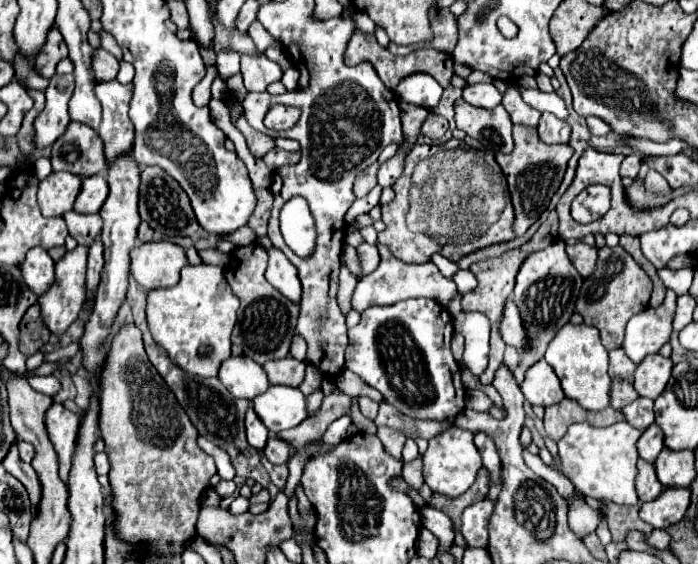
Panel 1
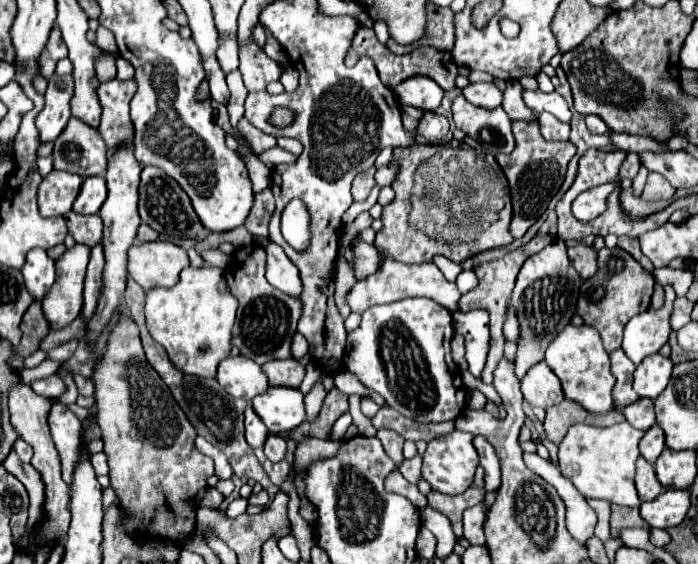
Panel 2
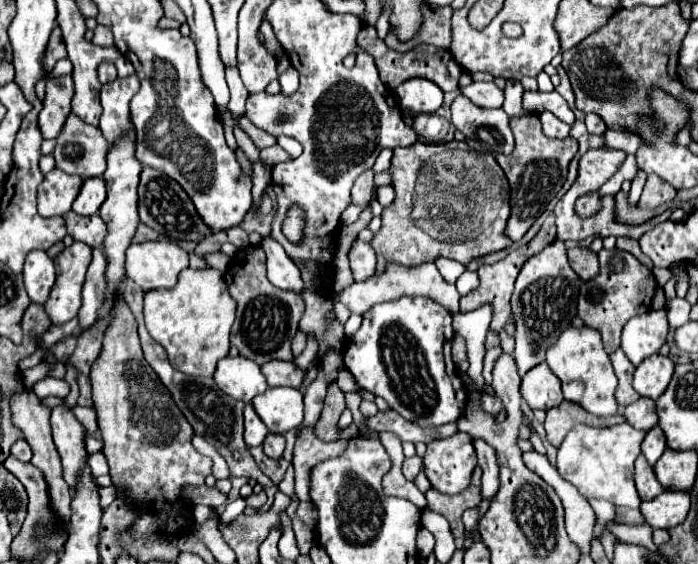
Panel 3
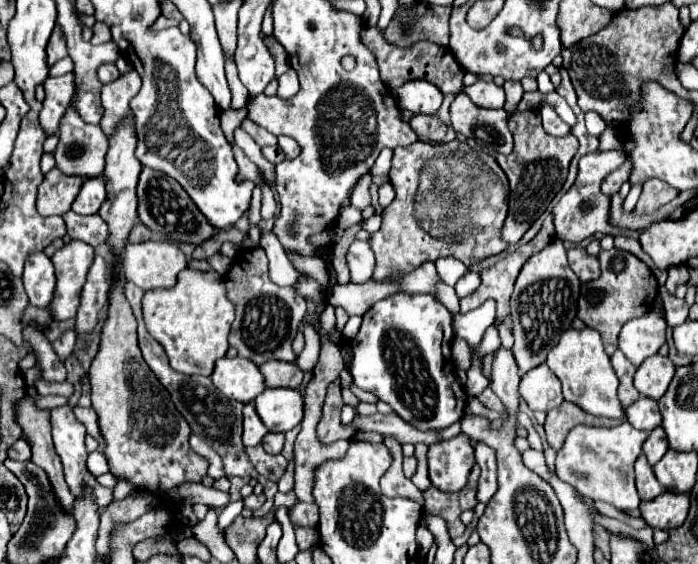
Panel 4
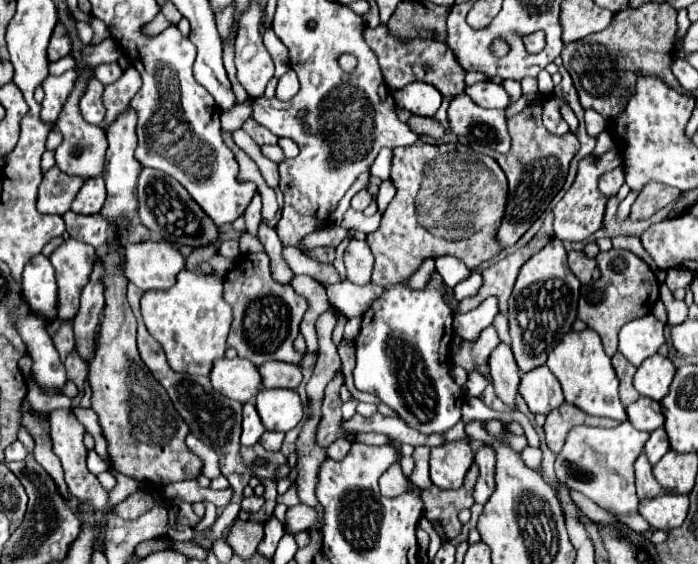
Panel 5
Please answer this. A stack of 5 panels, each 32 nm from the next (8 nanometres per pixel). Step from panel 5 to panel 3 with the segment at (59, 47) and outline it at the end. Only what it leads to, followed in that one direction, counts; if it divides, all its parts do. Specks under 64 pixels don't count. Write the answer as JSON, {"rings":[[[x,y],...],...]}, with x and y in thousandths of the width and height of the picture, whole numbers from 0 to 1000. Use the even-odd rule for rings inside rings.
{"rings":[[[80,46],[80,50],[74,53],[72,74],[69,74],[69,82],[66,82],[66,99],[63,99],[63,121],[66,121],[69,131],[72,131],[72,124],[77,121],[77,113],[80,113],[86,103],[95,103],[95,78],[92,78],[92,71],[89,71],[86,46]]]}

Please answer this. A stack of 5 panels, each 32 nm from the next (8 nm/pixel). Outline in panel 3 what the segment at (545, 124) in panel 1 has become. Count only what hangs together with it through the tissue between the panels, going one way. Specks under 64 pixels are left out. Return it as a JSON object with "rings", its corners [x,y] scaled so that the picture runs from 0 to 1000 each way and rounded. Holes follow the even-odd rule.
{"rings":[[[779,195],[774,202],[774,213],[777,213],[777,230],[782,241],[791,241],[791,245],[811,245],[814,234],[817,234],[817,223],[808,220],[802,209],[797,209],[791,199]]]}

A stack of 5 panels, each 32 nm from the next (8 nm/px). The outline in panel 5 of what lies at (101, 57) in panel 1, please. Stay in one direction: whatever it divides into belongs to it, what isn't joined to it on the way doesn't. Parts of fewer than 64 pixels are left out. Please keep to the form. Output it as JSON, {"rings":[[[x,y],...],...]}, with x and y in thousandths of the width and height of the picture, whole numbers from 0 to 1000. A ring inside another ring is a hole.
{"rings":[[[169,110],[143,113],[143,117],[135,124],[135,138],[138,138],[140,145],[146,145],[149,152],[158,149],[158,145],[166,145],[172,135],[175,135],[175,121],[172,121]]]}

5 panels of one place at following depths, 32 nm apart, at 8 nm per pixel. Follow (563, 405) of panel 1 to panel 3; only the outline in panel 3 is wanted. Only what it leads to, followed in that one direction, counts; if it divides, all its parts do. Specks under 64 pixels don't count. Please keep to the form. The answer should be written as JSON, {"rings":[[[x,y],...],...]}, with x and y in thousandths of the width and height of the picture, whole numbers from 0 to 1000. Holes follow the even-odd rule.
{"rings":[[[805,713],[799,723],[788,723],[782,734],[782,770],[785,770],[785,784],[794,794],[802,794],[805,780],[811,777],[811,770],[817,766],[819,755],[825,752],[842,752],[848,745],[848,738],[842,730],[837,730],[831,720],[819,716],[819,713]]]}

